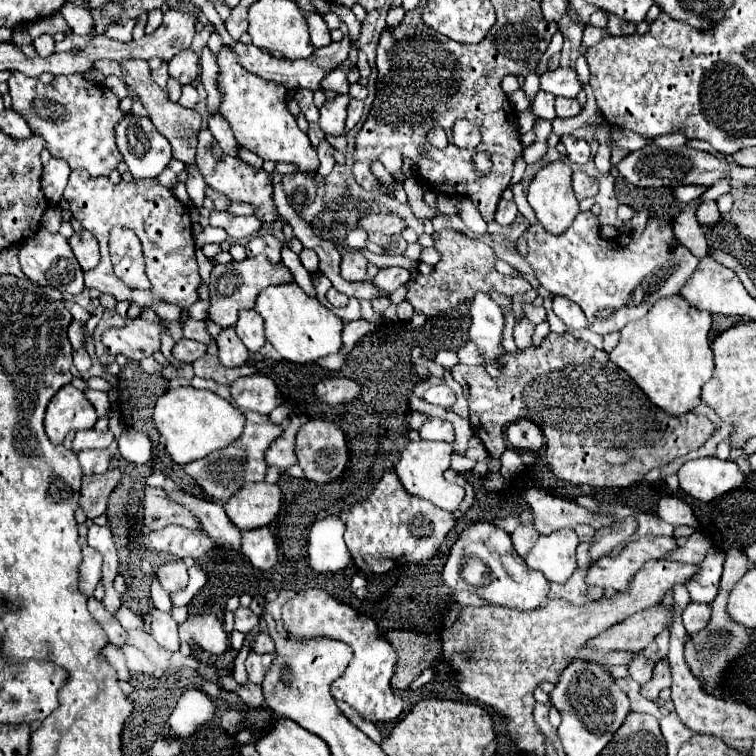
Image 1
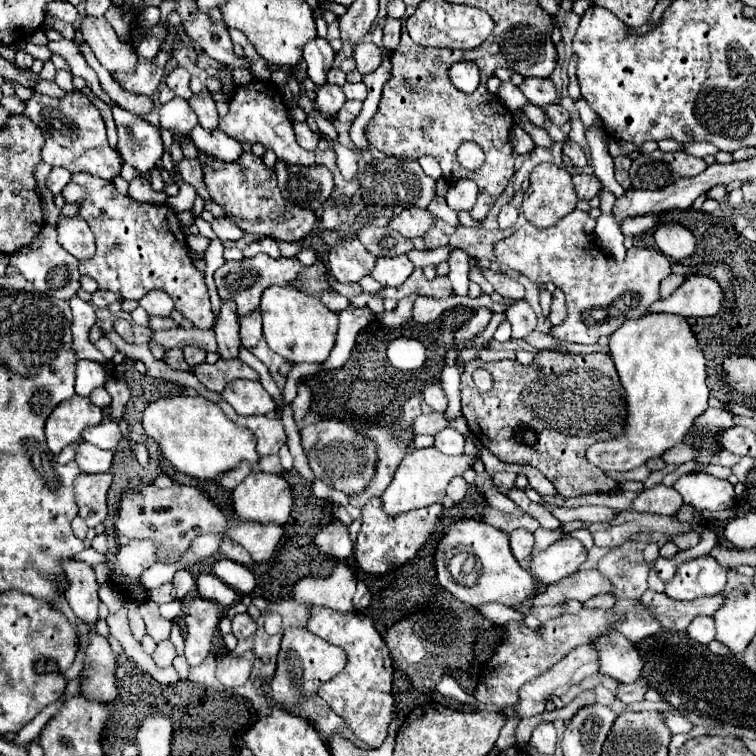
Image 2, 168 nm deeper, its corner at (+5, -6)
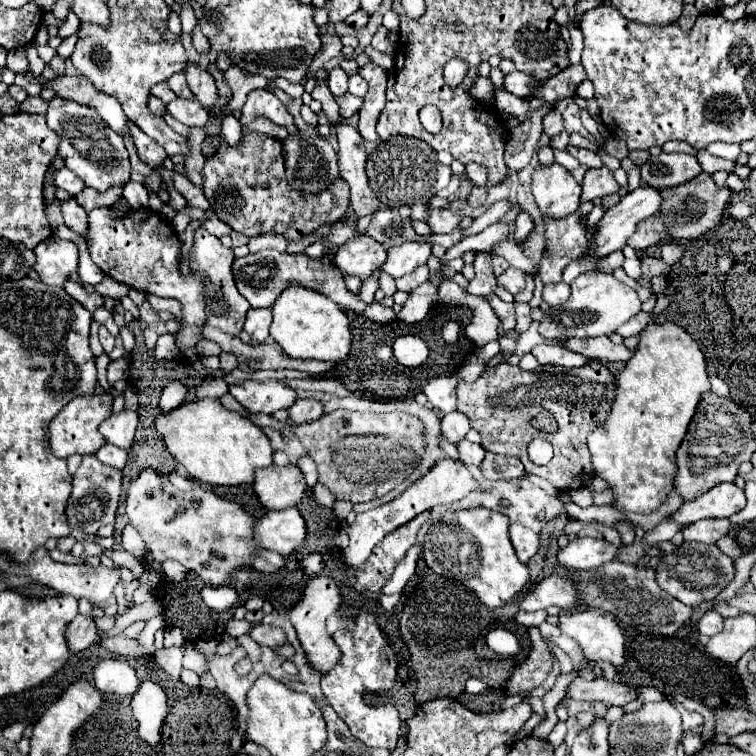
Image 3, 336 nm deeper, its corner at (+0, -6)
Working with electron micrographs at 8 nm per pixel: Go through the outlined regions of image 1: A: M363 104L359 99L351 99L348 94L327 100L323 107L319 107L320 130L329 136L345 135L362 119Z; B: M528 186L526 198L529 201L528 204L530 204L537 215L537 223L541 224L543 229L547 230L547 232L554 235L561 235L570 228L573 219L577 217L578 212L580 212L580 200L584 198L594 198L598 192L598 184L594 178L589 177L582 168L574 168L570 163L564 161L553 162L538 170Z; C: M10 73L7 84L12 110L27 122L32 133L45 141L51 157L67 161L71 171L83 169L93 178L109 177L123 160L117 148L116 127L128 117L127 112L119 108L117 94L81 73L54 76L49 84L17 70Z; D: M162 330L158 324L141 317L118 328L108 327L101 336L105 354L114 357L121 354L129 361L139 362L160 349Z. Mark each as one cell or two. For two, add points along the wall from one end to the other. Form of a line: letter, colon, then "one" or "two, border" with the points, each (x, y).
A: two, border (351, 99), (345, 111), (346, 130)
B: two, border (573, 167), (571, 171), (571, 189), (579, 201)
C: one
D: one

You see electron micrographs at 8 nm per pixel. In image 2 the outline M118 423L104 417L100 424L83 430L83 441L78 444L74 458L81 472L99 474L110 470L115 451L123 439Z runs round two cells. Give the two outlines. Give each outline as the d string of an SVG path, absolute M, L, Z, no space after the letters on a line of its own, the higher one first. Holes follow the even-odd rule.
M104 417L100 424L83 430L83 441L116 451L119 442L123 439L123 432L120 432L118 423Z
M82 441L76 448L74 461L81 472L87 474L105 473L113 464L115 451L100 448L95 444Z

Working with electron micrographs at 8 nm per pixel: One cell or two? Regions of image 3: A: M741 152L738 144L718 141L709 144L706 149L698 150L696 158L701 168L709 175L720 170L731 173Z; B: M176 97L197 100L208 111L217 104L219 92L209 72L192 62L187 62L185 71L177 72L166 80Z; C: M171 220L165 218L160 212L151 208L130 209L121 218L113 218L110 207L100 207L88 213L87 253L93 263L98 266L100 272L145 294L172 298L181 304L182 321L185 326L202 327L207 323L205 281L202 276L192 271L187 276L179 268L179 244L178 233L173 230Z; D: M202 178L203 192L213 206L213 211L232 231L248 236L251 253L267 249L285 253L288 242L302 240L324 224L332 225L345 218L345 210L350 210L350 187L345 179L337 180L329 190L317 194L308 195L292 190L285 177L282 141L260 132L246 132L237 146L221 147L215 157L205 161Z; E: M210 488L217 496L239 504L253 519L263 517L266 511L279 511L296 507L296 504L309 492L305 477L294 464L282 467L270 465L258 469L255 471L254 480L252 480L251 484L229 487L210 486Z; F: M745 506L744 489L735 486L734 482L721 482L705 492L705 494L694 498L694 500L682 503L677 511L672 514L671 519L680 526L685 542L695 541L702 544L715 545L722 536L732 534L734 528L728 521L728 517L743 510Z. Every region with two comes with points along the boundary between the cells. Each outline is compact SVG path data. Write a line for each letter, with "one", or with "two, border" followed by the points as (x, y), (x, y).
A: two, border (705, 151), (720, 157), (734, 161)
B: two, border (184, 71), (186, 83), (194, 98)
C: one
D: two, border (249, 238), (260, 233), (274, 232), (282, 235), (288, 241)
E: two, border (251, 484), (255, 498), (266, 510)
F: two, border (727, 519), (708, 517), (680, 527)

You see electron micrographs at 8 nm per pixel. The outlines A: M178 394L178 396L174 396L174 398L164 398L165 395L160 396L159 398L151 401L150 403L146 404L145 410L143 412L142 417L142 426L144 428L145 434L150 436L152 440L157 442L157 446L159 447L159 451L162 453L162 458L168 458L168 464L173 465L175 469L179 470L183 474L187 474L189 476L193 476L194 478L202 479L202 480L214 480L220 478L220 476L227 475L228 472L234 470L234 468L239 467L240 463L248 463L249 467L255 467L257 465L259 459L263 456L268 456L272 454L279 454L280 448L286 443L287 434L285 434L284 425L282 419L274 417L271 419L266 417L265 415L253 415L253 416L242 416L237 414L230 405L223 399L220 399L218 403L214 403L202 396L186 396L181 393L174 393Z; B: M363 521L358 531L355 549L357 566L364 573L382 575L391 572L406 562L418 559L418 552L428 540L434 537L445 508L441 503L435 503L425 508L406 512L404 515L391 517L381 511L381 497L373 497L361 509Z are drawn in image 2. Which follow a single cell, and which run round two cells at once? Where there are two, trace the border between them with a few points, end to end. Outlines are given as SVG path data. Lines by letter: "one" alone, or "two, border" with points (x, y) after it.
A: two, border (218, 403), (217, 406), (229, 419), (245, 426), (255, 437), (256, 450), (260, 457)
B: one

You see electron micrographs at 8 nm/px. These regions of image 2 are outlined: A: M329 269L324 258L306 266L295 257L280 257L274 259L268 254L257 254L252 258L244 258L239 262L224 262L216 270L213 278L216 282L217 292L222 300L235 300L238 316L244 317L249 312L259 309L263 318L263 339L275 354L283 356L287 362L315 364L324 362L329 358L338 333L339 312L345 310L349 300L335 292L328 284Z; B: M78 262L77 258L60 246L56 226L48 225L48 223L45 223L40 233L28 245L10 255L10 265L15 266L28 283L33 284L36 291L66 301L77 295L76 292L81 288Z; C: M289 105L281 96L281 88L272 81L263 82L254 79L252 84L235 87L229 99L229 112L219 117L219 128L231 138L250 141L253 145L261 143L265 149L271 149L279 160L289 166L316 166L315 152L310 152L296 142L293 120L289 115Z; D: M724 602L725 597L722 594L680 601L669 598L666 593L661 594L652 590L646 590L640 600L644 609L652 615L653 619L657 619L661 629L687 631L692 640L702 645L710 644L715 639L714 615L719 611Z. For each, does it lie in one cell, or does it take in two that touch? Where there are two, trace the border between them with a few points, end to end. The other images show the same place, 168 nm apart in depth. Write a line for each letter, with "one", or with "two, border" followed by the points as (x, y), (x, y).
A: two, border (259, 308), (261, 294), (269, 286), (277, 284), (295, 286), (318, 298), (337, 313)
B: one
C: one
D: two, border (713, 617), (699, 614), (687, 626), (687, 630)

